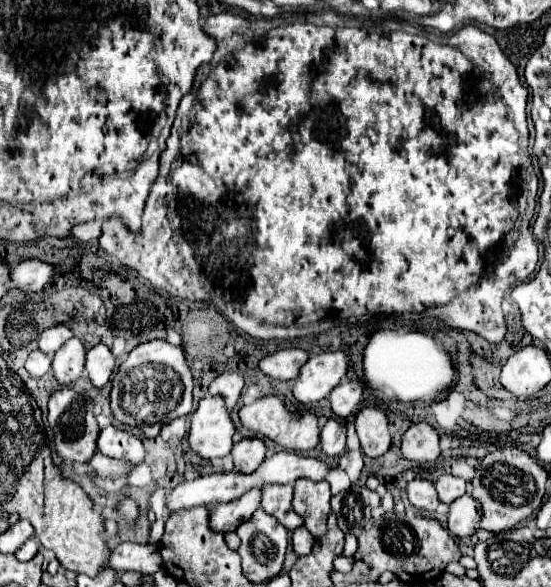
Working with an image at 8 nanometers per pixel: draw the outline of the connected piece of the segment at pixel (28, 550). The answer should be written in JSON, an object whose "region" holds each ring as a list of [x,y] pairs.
{"region":[[[32,536],[32,538],[28,538],[28,540],[16,550],[16,558],[18,558],[20,562],[26,562],[26,560],[32,560],[32,558],[36,556],[36,552],[38,552],[38,540]]]}

